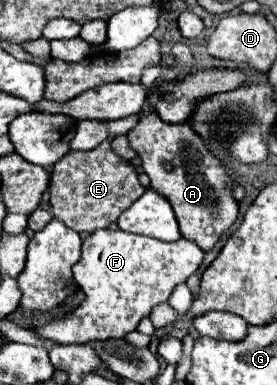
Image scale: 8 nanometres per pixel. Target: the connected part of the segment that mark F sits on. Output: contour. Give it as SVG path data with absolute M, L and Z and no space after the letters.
M120 229L94 231L84 239L82 257L72 267L76 283L86 293L84 303L70 317L52 321L36 333L62 345L124 337L138 327L142 317L150 315L152 307L168 301L174 287L194 275L202 261L204 251L188 239L164 243Z

